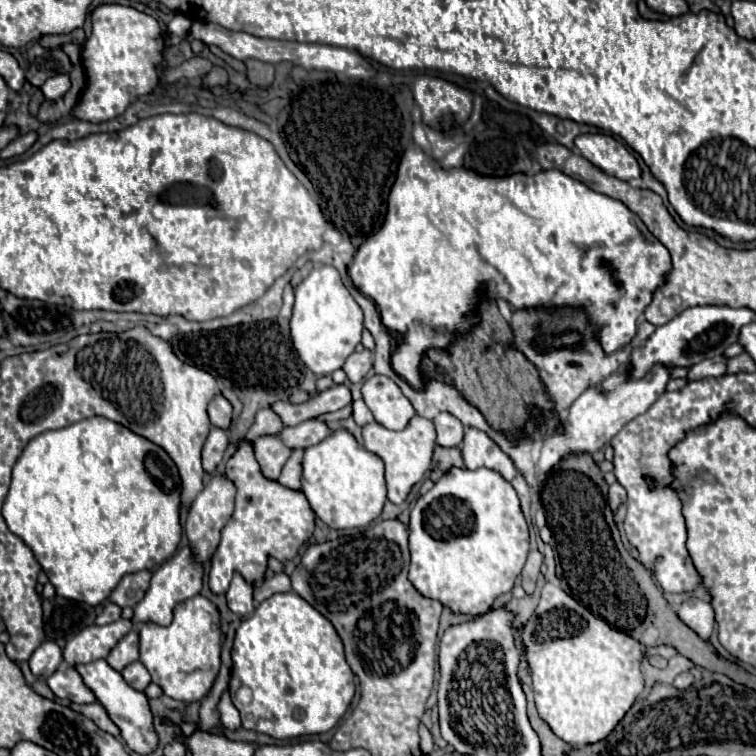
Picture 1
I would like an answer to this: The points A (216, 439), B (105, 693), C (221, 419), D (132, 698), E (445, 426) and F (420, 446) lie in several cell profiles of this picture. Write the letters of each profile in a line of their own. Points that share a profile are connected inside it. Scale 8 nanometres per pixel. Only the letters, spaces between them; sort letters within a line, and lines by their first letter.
A
B D
C
E
F

